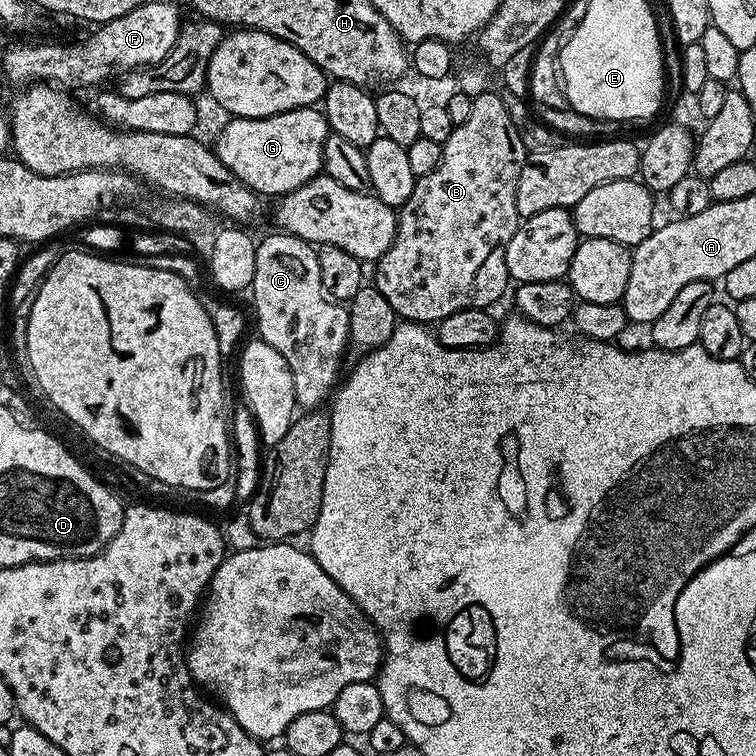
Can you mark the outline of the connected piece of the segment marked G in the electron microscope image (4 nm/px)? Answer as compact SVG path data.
M319 107L295 108L266 118L241 116L229 121L216 136L216 157L261 197L279 198L321 175L323 146L330 129L328 119Z

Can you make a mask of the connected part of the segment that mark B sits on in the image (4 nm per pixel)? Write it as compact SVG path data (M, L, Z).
M485 90L472 98L470 118L453 127L450 138L446 138L446 142L441 147L438 166L434 166L434 170L430 170L430 174L416 177L416 185L410 198L406 198L406 202L398 210L394 242L390 246L390 250L386 250L386 254L382 254L382 258L375 261L374 264L374 268L376 268L374 287L382 294L382 298L386 298L386 302L390 302L390 306L401 321L432 326L442 318L450 318L450 314L458 314L458 310L491 309L492 303L507 290L508 284L510 285L510 277L506 270L506 246L510 242L510 238L514 238L517 228L522 223L522 217L518 214L516 191L518 190L518 174L522 174L525 155L526 149L520 137L520 131L516 129L510 118L510 110L506 110L504 96L501 93L492 92L492 90Z

